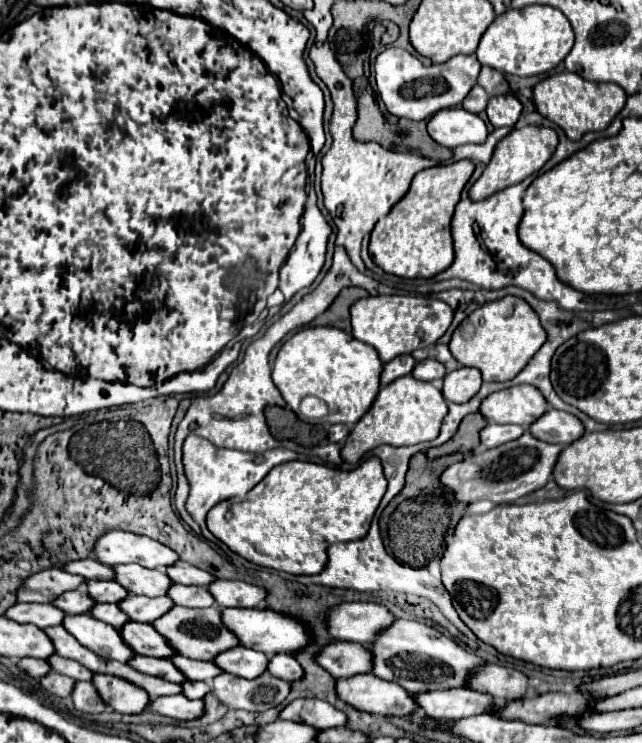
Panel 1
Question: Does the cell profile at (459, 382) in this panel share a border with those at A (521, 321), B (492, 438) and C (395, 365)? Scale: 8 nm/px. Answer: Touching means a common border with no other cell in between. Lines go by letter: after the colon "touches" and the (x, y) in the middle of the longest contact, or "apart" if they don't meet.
A: touches (476, 369)
B: apart
C: apart

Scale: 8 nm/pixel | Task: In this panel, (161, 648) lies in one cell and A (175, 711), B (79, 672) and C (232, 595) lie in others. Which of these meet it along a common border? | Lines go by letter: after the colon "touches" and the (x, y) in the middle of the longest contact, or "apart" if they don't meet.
A: apart
B: apart
C: apart

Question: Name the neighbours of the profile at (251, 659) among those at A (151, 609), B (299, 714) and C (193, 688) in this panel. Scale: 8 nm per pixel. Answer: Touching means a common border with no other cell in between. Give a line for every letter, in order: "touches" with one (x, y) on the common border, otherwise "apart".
A: apart
B: apart
C: apart

